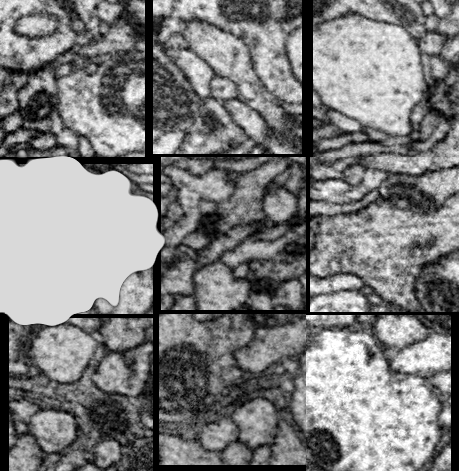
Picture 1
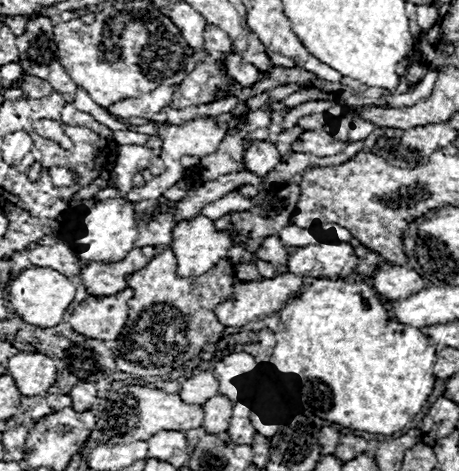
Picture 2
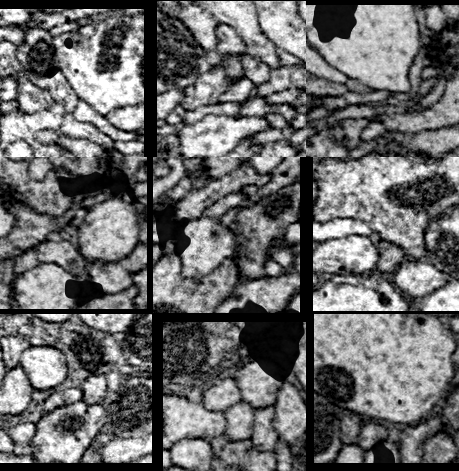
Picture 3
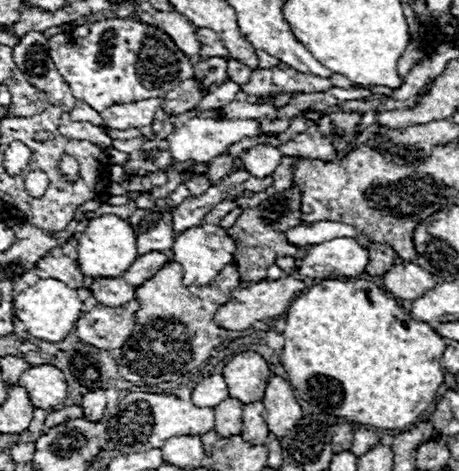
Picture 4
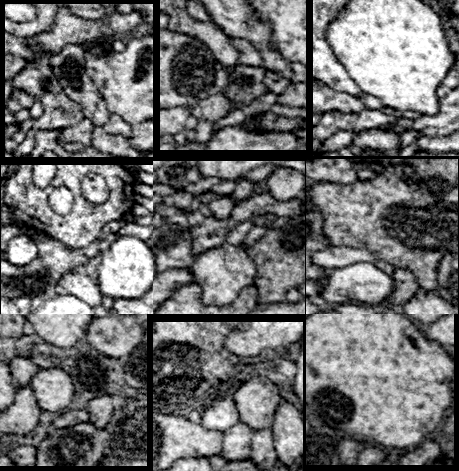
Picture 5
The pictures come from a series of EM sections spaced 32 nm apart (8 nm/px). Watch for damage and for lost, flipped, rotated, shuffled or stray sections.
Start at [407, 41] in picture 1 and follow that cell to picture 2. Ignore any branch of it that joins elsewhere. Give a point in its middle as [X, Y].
[355, 23]

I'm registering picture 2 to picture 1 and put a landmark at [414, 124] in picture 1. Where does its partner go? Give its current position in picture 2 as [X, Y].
[398, 76]

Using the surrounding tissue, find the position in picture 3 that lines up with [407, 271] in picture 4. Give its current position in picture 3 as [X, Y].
[421, 269]

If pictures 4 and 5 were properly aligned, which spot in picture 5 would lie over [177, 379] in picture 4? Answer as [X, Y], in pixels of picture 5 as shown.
[187, 402]

